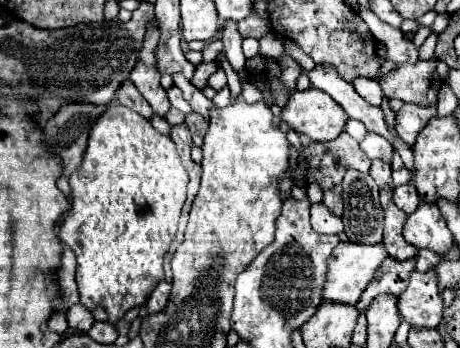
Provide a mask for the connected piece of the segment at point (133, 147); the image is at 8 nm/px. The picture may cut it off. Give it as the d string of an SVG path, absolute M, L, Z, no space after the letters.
M111 102L89 134L81 166L69 176L73 206L59 228L61 242L77 256L77 286L87 310L101 304L109 314L109 322L115 324L127 310L147 302L153 288L163 280L163 256L177 232L181 208L187 198L187 182L189 174L181 164L175 142L157 132L141 114Z

